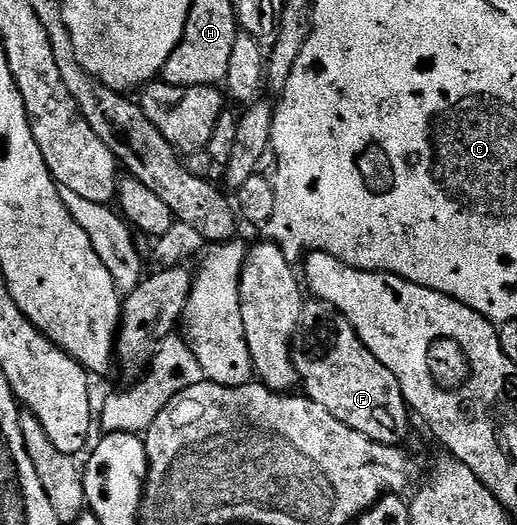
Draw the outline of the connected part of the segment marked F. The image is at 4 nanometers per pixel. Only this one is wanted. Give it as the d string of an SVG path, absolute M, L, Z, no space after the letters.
M309 299L302 304L301 318L297 324L297 334L292 339L293 362L297 368L304 396L309 397L319 407L327 407L339 423L347 423L355 431L367 435L367 439L375 439L384 445L400 446L401 440L409 433L409 417L411 410L405 404L405 396L391 371L371 355L371 351L357 338L355 327L331 303Z

